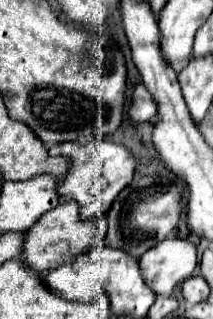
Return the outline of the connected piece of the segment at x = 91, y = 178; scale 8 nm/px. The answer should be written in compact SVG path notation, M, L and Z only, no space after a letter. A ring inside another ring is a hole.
M104 141L102 145L96 147L96 151L100 153L94 153L94 157L90 153L90 159L86 161L88 167L80 167L80 153L74 157L74 163L72 163L72 143L58 143L48 149L48 155L52 157L64 155L70 159L68 175L58 183L58 195L62 201L76 201L80 205L80 219L94 219L94 217L106 215L114 199L118 197L118 193L132 181L134 169L136 169L136 161L132 153L122 145Z

